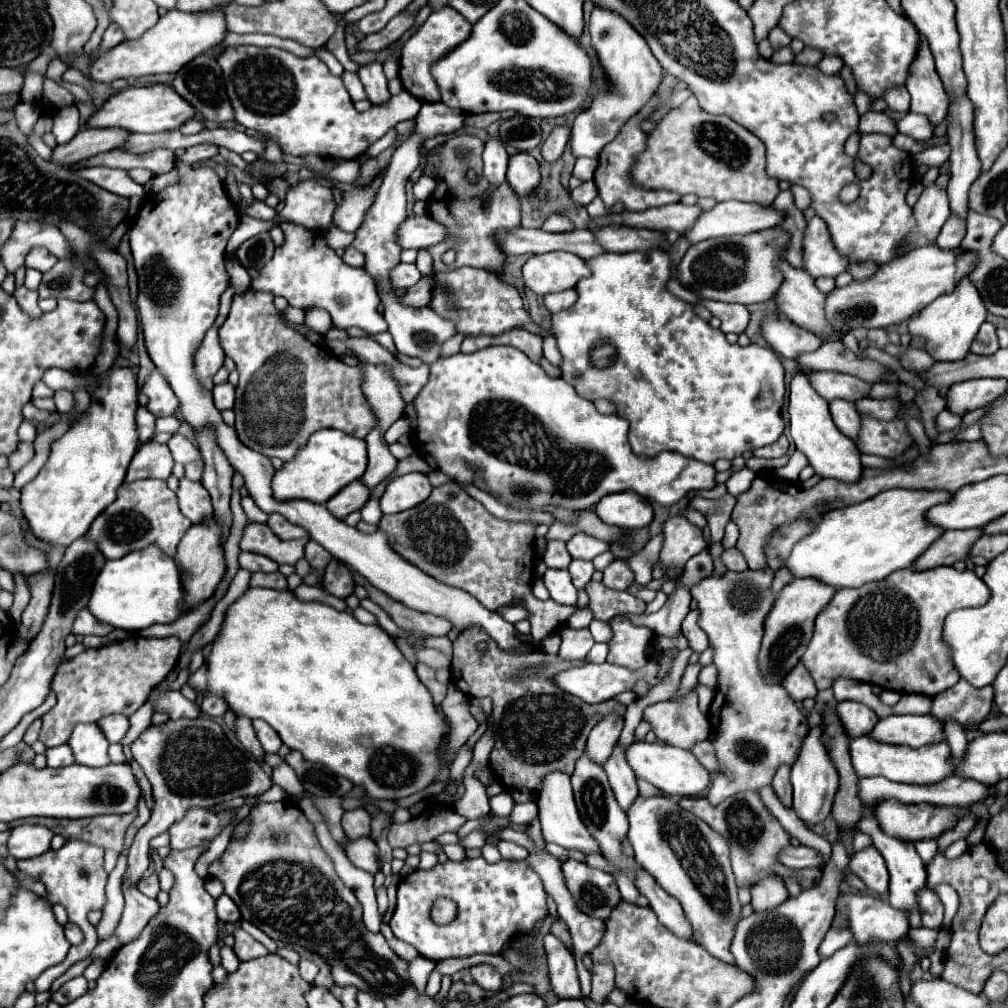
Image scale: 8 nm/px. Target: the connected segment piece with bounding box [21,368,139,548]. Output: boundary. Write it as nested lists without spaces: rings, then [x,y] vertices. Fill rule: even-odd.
[[[115,368],[105,378],[99,380],[97,388],[93,390],[91,406],[87,408],[85,416],[79,418],[59,440],[51,444],[51,454],[47,464],[41,468],[37,478],[33,478],[27,486],[21,488],[21,512],[31,528],[31,532],[43,540],[57,546],[67,548],[77,538],[87,534],[87,528],[117,498],[117,488],[123,484],[127,466],[139,448],[139,434],[135,426],[135,412],[137,412],[137,382],[129,368]]]

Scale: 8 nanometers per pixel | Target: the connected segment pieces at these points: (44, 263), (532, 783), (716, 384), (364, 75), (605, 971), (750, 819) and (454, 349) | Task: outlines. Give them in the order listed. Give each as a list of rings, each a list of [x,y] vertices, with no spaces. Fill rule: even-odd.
[[[33,248],[25,260],[27,268],[35,268],[39,272],[47,272],[51,266],[55,266],[57,258],[51,256],[45,248]]]
[[[469,628],[453,642],[453,664],[451,664],[451,682],[471,698],[491,698],[493,700],[493,752],[489,756],[489,764],[505,788],[527,788],[539,790],[543,776],[549,772],[567,772],[575,770],[575,762],[585,750],[587,736],[591,728],[607,714],[619,714],[625,718],[627,706],[589,706],[583,700],[571,696],[555,688],[551,682],[551,672],[563,672],[567,668],[589,664],[589,658],[575,660],[575,664],[567,664],[567,660],[559,660],[559,654],[547,654],[543,650],[535,652],[503,652],[497,644],[481,630]],[[479,642],[489,642],[489,650],[485,656],[477,654],[475,646]],[[527,666],[547,666],[545,676],[529,678],[529,680],[513,680],[513,672],[523,670]],[[565,694],[565,702],[561,702]]]
[[[651,248],[651,250],[643,250],[643,252],[625,252],[625,254],[613,254],[607,252],[603,256],[593,256],[587,266],[591,268],[593,276],[579,280],[579,284],[575,286],[579,298],[577,302],[569,308],[563,310],[559,314],[553,314],[553,332],[557,338],[557,346],[561,350],[563,356],[563,380],[569,382],[579,396],[587,398],[587,400],[597,400],[597,398],[607,398],[613,400],[617,404],[617,414],[625,420],[629,420],[628,440],[635,454],[643,454],[643,456],[657,456],[663,450],[671,450],[671,452],[679,452],[687,458],[695,458],[701,460],[705,464],[713,464],[719,458],[727,458],[733,460],[735,456],[741,456],[745,450],[755,450],[767,444],[773,444],[781,434],[783,434],[783,416],[781,416],[781,408],[783,408],[783,398],[785,398],[785,370],[781,366],[781,360],[775,352],[771,352],[769,348],[761,348],[757,344],[749,344],[749,346],[739,346],[739,344],[729,344],[725,340],[725,334],[721,330],[715,330],[709,326],[709,322],[705,322],[703,318],[699,318],[693,312],[693,306],[675,298],[669,290],[667,290],[667,282],[669,282],[669,256],[667,252],[663,252],[661,248]]]
[[[371,62],[359,68],[359,80],[365,86],[365,92],[369,96],[371,104],[383,104],[391,98],[387,90],[387,78],[383,74],[383,64],[381,62]]]
[[[595,964],[593,966],[593,990],[591,990],[591,1000],[595,1004],[605,1004],[609,992],[615,988],[615,972],[611,964]]]
[[[739,792],[717,806],[709,804],[707,798],[681,798],[677,804],[729,838],[731,864],[739,886],[757,884],[761,878],[773,876],[769,874],[769,866],[777,862],[775,856],[781,852],[781,848],[789,846],[789,834],[783,830],[779,820],[765,808],[757,792]]]
[[[455,334],[453,338],[449,338],[443,348],[441,348],[441,354],[443,356],[451,356],[451,354],[457,354],[459,348],[461,348],[461,342],[463,342],[463,336],[461,334]]]

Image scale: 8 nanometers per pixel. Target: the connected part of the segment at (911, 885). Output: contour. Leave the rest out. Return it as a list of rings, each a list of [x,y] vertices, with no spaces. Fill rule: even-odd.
[[[865,816],[859,822],[859,832],[867,832],[873,838],[873,846],[883,854],[887,868],[889,868],[889,902],[893,908],[907,912],[909,916],[909,924],[911,926],[921,926],[921,916],[919,916],[919,906],[917,906],[917,892],[925,888],[927,884],[927,872],[925,872],[925,864],[921,862],[915,846],[911,842],[903,842],[897,838],[887,836],[885,832],[881,832],[875,816]]]

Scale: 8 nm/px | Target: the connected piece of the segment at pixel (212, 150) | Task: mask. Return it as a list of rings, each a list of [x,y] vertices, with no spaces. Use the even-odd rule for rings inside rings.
[[[197,144],[197,146],[187,148],[185,154],[177,158],[175,164],[177,164],[177,166],[179,166],[179,164],[193,166],[193,164],[197,164],[197,162],[203,162],[203,160],[213,158],[215,154],[217,154],[217,146],[213,146],[213,144]]]

